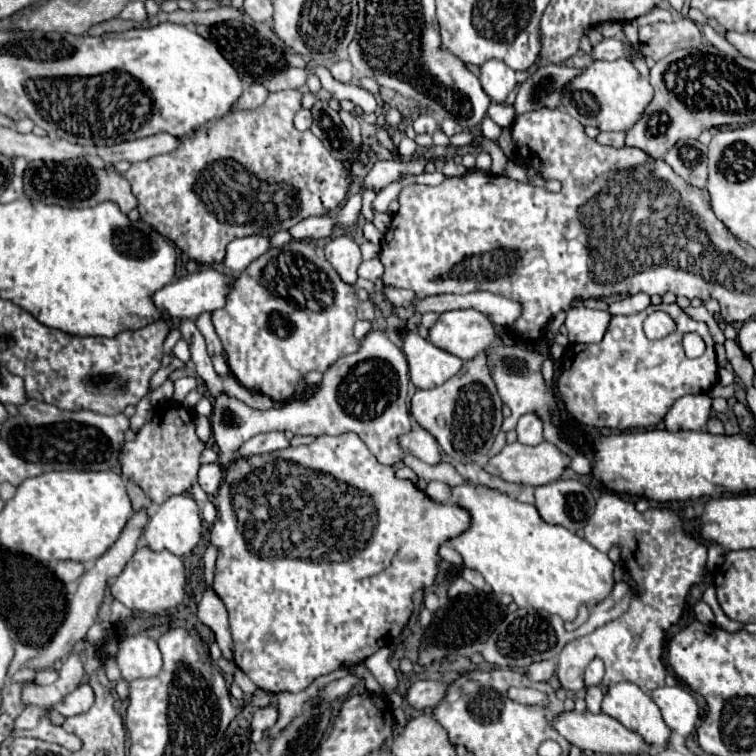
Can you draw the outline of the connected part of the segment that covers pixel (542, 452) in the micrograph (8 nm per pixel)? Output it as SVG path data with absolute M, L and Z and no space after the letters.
M514 441L514 443L508 443L504 445L504 449L490 457L486 465L482 465L484 471L496 475L496 477L502 477L504 481L512 481L512 483L520 483L520 485L532 485L532 487L538 487L538 485L546 485L550 481L556 481L562 471L568 467L570 463L570 457L560 453L552 443L548 441L542 441L540 445L524 445L520 441Z

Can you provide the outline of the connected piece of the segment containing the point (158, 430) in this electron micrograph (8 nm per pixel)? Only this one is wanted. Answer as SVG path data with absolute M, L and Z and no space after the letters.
M172 403L164 409L156 409L154 417L136 433L136 439L124 443L120 451L122 477L138 485L152 503L160 505L172 495L192 493L204 447L206 443L196 435L194 413L180 403Z

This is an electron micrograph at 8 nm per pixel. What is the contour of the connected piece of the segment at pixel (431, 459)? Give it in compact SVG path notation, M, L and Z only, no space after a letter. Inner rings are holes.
M412 429L398 437L398 443L406 455L414 455L424 463L438 463L440 461L440 445L426 429Z

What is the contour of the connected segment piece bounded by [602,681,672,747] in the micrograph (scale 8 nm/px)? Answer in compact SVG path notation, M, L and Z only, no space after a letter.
M622 681L612 685L602 701L602 713L618 719L626 729L642 735L652 747L668 747L672 731L664 723L658 705L638 685Z

